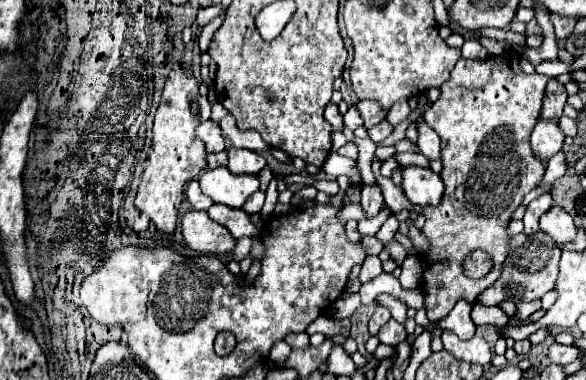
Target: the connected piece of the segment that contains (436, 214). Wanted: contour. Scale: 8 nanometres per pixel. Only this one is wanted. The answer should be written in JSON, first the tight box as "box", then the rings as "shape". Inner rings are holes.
{"box":[421,49,549,323],"shape":[[[509,49],[497,57],[489,57],[483,61],[473,59],[459,59],[455,69],[451,71],[451,77],[441,87],[441,95],[435,103],[429,105],[429,109],[423,113],[423,121],[435,129],[435,133],[441,137],[441,179],[445,183],[443,191],[443,203],[439,207],[423,207],[421,213],[425,215],[425,227],[421,229],[423,235],[429,241],[429,251],[423,253],[421,267],[423,267],[423,281],[421,291],[425,297],[425,311],[427,319],[431,323],[441,321],[459,299],[465,299],[473,303],[477,295],[481,295],[487,287],[491,287],[501,271],[503,261],[507,259],[509,251],[509,235],[507,225],[515,213],[515,209],[521,205],[523,197],[535,189],[543,175],[545,175],[545,163],[535,157],[529,145],[531,131],[539,119],[545,85],[549,77],[537,75],[537,73],[523,73],[519,67],[519,53]],[[483,249],[493,255],[493,269],[487,277],[473,281],[463,275],[463,259],[475,251]]]}

